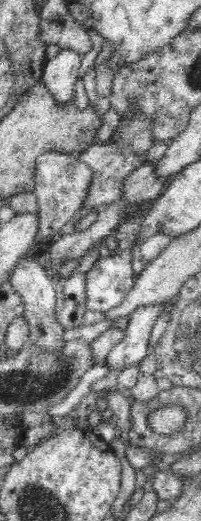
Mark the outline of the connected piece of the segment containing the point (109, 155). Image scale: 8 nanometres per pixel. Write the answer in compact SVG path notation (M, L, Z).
M138 114L131 122L120 118L119 125L116 128L116 132L120 132L117 133L117 142L112 142L110 139L103 144L92 144L80 153L76 153L78 160L84 162L92 172L92 177L80 204L79 212L87 210L87 208L91 208L95 204L107 206L120 195L123 177L128 172L141 166L141 158L153 146L150 134L151 127L152 122L148 118L144 118L144 116L138 116Z

